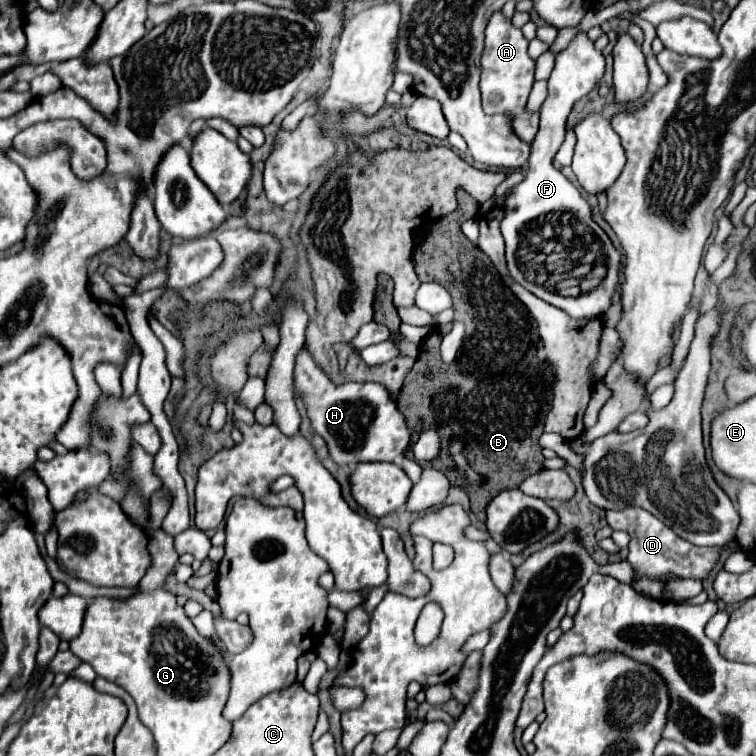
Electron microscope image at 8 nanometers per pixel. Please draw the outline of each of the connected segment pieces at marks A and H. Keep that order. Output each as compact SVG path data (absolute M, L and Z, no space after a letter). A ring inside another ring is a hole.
M494 13L486 27L486 45L482 53L482 79L480 79L480 93L482 93L482 107L486 115L508 115L512 121L514 133L530 143L538 131L538 113L526 109L528 95L534 83L534 59L528 55L528 41L520 29L516 29L502 13Z
M302 347L294 367L294 395L306 405L312 429L326 441L328 453L338 465L356 465L362 461L396 461L410 443L410 433L394 399L378 383L340 383L336 385ZM362 419L372 419L362 427Z

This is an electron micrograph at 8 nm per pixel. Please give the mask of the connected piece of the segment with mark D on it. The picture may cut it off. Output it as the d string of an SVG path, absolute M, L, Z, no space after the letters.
M624 507L620 511L610 509L606 511L606 521L612 529L624 529L630 533L630 545L628 545L628 561L630 565L650 577L650 579L660 579L660 575L666 573L674 573L682 579L686 577L694 577L694 579L704 579L710 569L714 567L722 547L718 549L710 549L710 547L696 547L690 541L678 537L670 527L666 527L660 519L656 519L652 513L640 509L640 507Z

